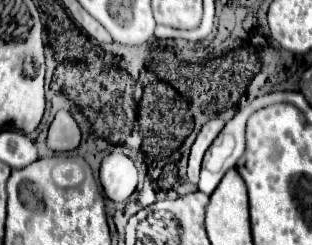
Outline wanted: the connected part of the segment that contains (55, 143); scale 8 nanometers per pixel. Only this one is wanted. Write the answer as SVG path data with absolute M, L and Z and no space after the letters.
M60 110L50 124L46 142L48 142L48 148L54 152L68 152L68 150L78 148L80 128L78 128L76 120L68 112Z

